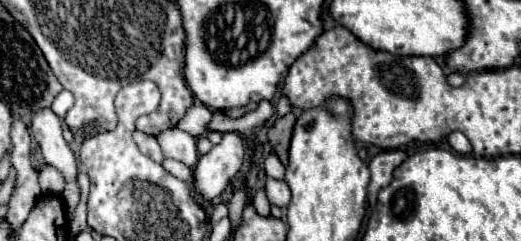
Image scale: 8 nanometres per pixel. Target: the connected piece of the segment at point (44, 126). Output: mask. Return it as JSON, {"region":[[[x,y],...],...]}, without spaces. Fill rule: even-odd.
{"region":[[[45,107],[33,115],[31,133],[41,147],[45,163],[57,167],[67,181],[61,195],[67,205],[67,215],[71,215],[79,201],[77,159],[61,135],[61,119],[49,107]]]}

